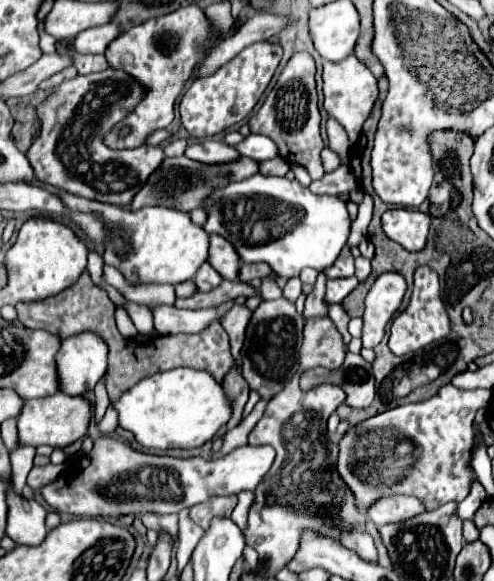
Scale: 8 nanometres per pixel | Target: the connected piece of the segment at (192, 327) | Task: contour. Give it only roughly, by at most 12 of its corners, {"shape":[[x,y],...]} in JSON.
{"shape":[[234,302],[206,310],[150,308],[158,334],[194,334],[220,320]]}

